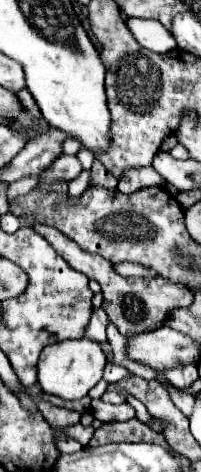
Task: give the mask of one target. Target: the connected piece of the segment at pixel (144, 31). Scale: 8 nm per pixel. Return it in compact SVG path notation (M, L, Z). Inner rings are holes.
M128 19L128 29L142 47L155 53L167 53L177 48L171 33L159 21Z

